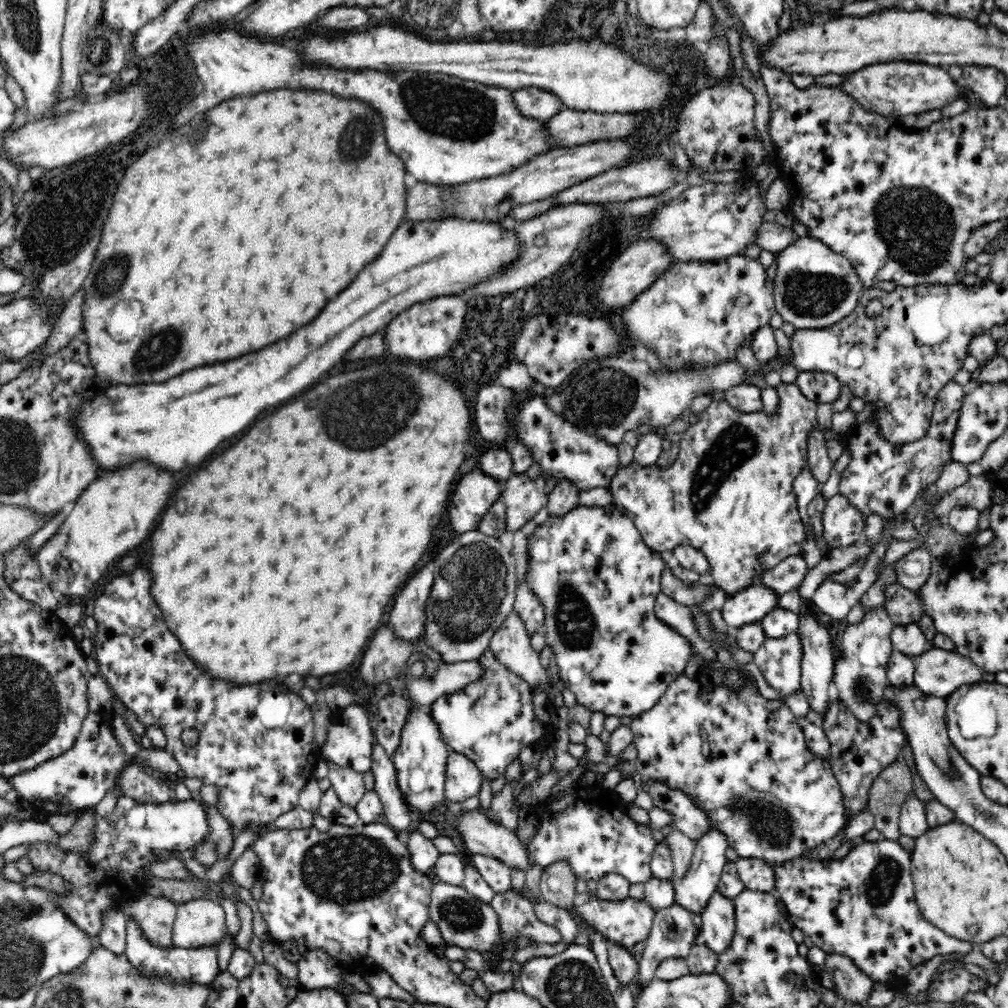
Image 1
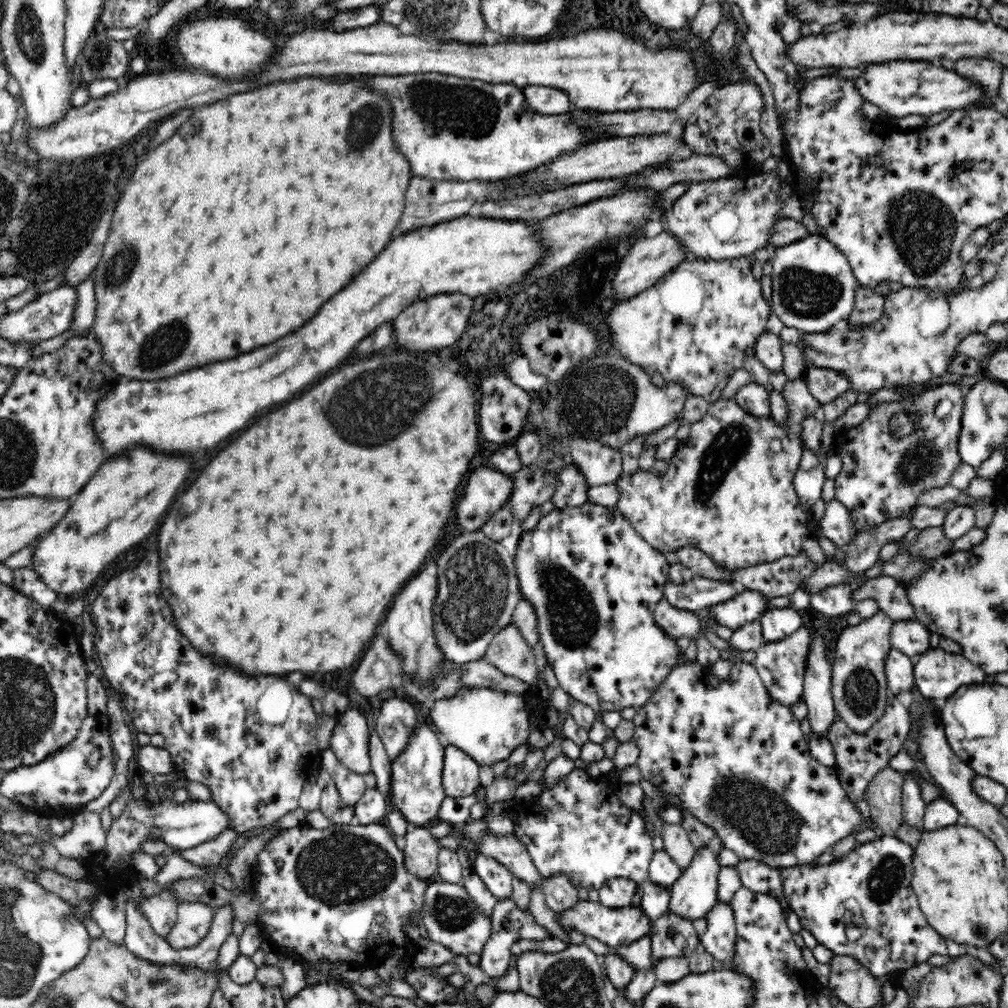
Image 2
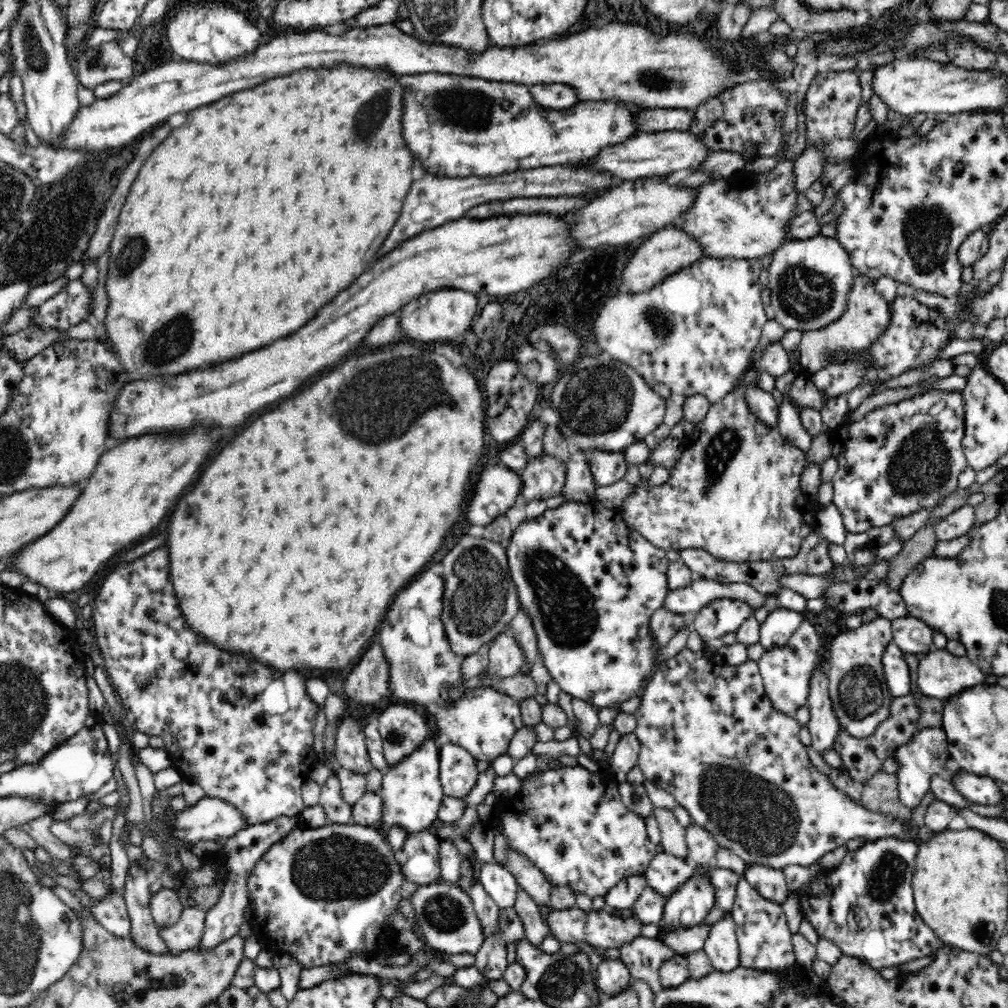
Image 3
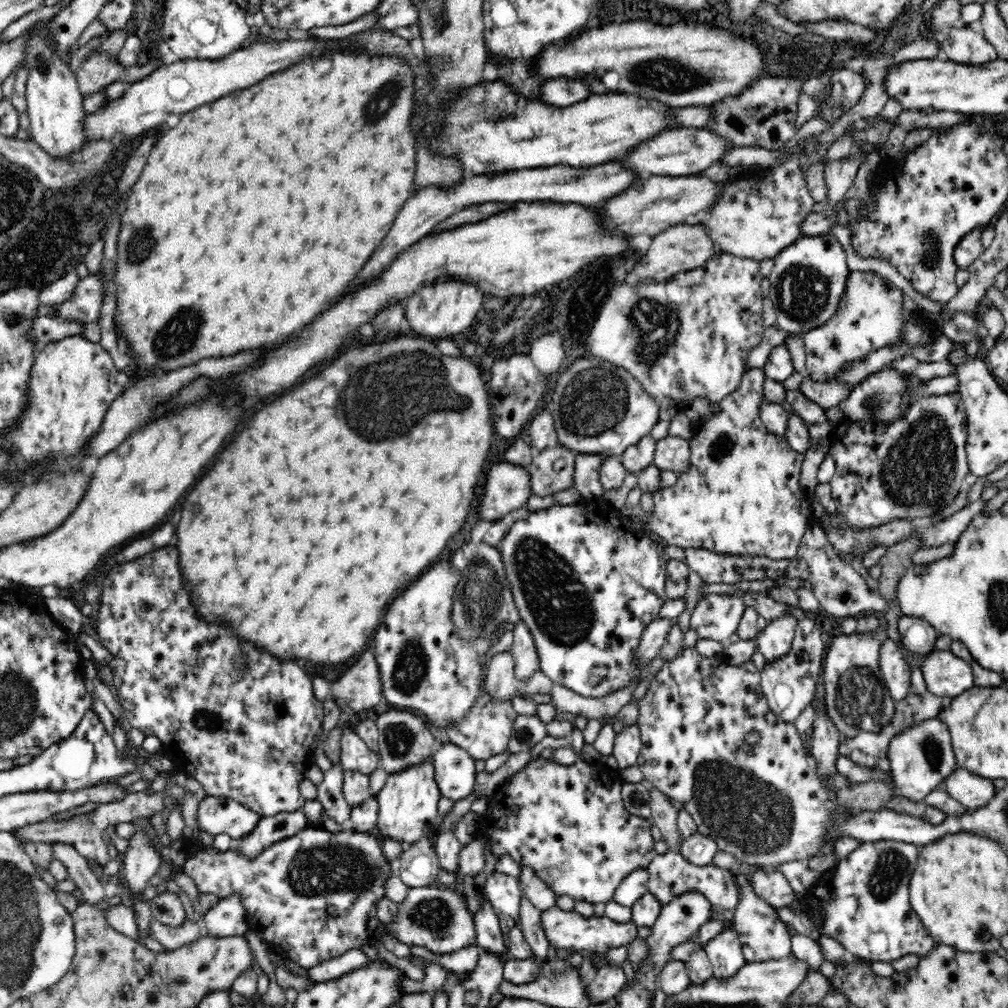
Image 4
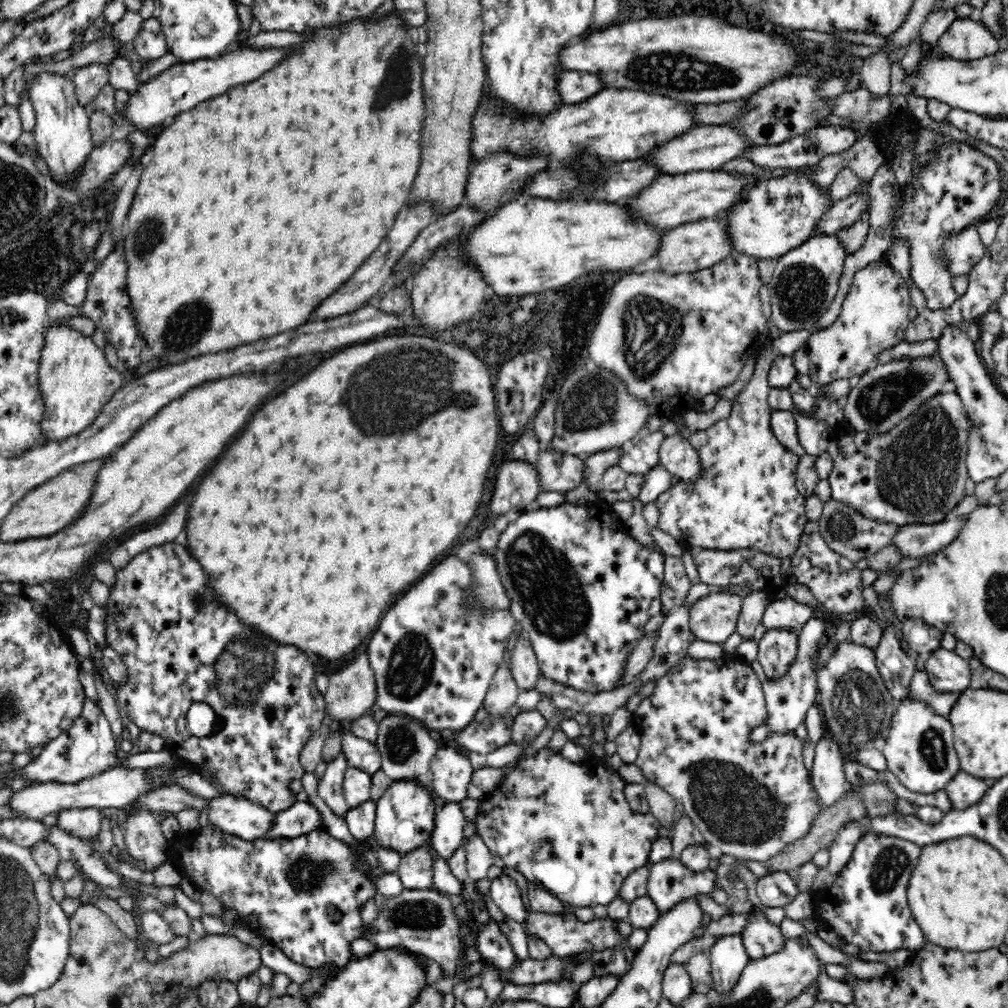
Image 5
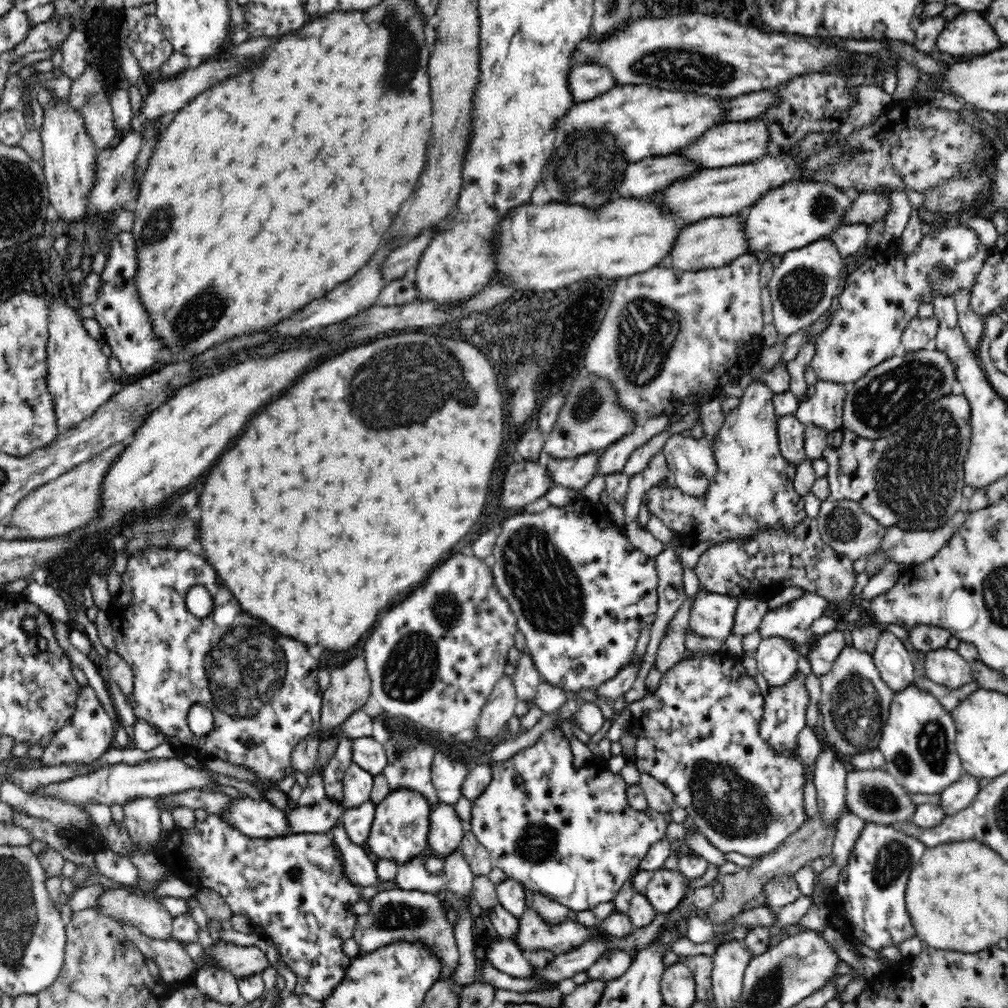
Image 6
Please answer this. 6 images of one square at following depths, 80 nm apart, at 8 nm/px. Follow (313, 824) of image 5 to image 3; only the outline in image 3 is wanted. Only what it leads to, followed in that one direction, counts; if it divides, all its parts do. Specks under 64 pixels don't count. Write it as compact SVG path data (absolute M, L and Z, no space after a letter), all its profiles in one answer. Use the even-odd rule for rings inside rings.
M279 816L277 819L257 824L254 826L244 827L238 830L234 836L225 839L222 852L222 863L226 865L228 871L228 880L223 887L222 896L218 902L207 910L205 931L198 944L200 953L211 951L216 945L232 938L238 934L238 928L244 924L244 908L249 904L249 890L247 887L247 878L250 871L258 864L259 858L272 846L276 844L292 828L301 825L300 817Z

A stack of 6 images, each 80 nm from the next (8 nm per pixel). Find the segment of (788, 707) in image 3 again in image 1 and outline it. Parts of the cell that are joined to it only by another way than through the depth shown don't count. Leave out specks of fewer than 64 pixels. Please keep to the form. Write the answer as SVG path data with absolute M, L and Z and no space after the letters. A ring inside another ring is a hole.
M792 632L783 638L766 638L753 653L766 682L781 695L794 694L800 686L802 647L801 637Z

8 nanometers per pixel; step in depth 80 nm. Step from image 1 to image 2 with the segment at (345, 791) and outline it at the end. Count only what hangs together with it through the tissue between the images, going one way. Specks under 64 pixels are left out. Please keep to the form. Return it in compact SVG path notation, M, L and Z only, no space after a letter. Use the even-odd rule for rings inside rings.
M321 750L322 769L332 778L344 803L354 806L365 793L362 775L350 771L328 750Z

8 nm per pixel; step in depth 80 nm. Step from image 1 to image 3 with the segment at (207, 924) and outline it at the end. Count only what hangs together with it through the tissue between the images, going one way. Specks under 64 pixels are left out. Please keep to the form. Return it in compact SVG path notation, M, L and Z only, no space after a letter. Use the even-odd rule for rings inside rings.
M195 905L182 906L178 922L158 930L171 952L198 947L205 931L206 913Z

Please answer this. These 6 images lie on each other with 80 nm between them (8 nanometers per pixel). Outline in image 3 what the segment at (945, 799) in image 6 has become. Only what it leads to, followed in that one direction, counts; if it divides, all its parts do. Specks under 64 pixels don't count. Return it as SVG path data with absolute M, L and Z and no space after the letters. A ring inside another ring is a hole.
M966 772L953 780L953 786L966 800L982 804L982 806L998 804L1004 800L1000 783L990 777Z

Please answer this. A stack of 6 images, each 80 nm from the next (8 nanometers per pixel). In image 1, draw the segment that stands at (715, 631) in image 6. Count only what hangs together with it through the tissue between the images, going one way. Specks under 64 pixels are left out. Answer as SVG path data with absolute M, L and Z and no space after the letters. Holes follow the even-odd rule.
M754 584L727 598L721 608L728 627L761 621L768 612L778 607L780 595L763 584Z

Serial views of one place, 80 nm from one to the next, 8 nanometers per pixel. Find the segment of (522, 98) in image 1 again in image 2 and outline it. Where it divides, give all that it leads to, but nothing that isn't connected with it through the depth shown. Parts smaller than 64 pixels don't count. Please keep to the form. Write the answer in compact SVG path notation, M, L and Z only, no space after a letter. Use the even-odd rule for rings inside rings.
M530 86L522 93L528 108L544 116L564 115L572 109L568 95L556 88Z

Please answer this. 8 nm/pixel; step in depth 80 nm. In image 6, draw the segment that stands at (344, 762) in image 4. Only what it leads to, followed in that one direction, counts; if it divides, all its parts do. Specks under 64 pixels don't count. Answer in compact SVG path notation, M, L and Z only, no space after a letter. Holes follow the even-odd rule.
M373 737L347 738L352 747L352 763L375 776L383 773L386 763L384 747Z

